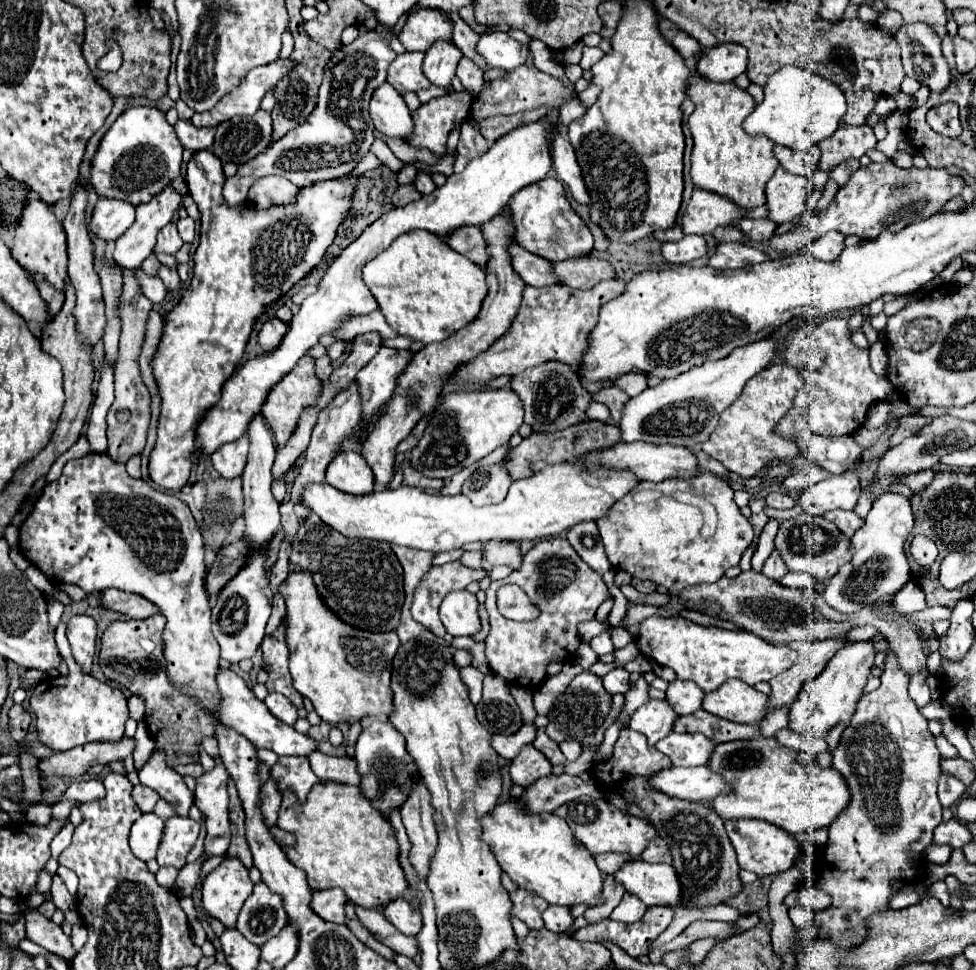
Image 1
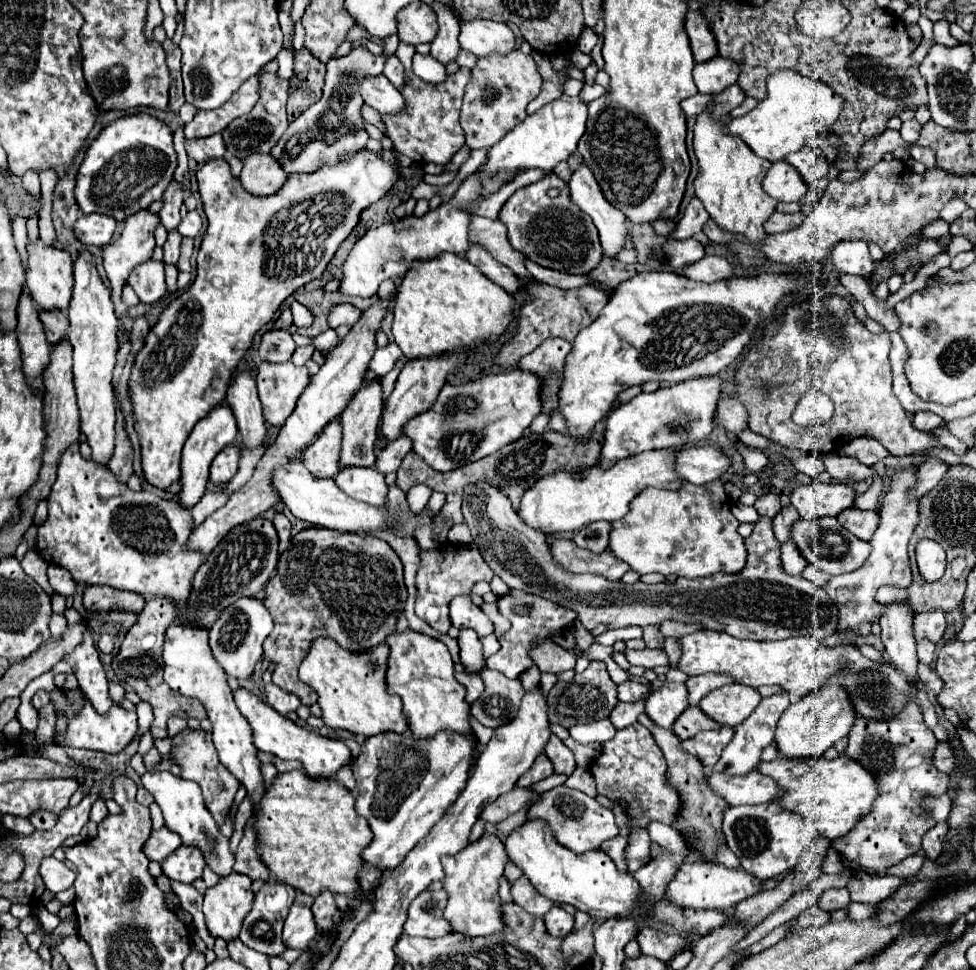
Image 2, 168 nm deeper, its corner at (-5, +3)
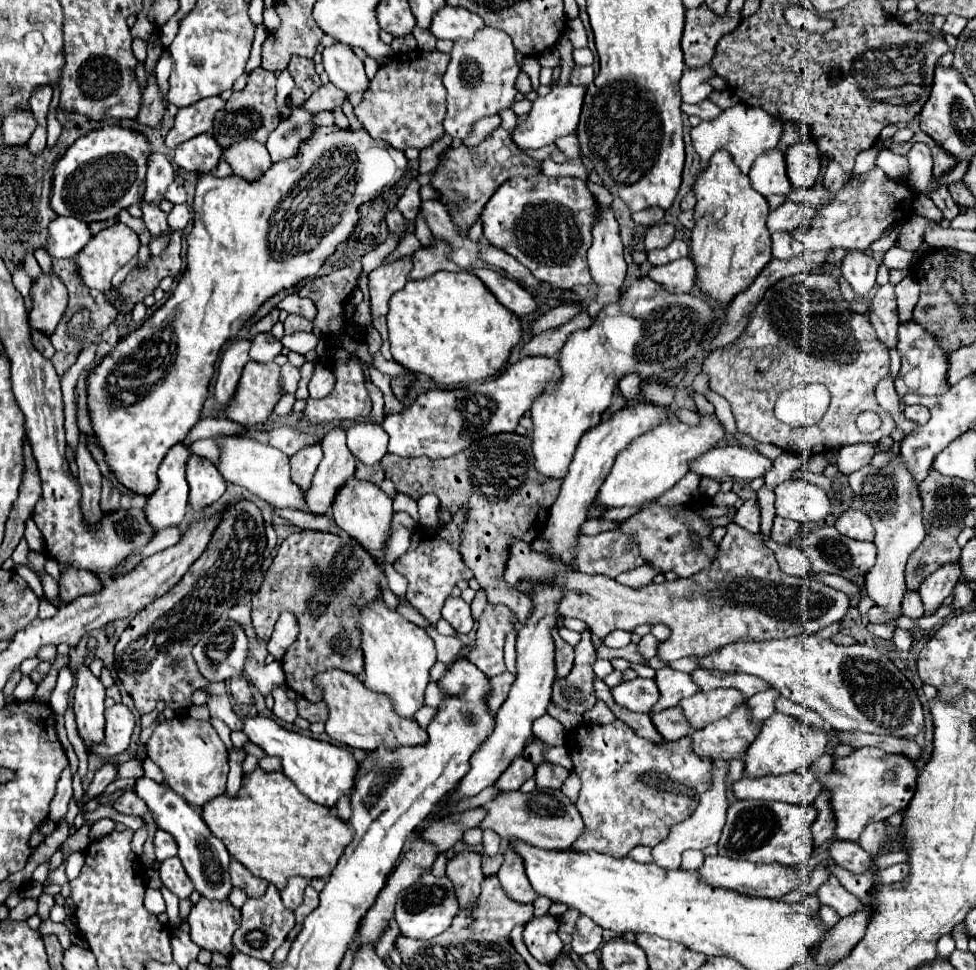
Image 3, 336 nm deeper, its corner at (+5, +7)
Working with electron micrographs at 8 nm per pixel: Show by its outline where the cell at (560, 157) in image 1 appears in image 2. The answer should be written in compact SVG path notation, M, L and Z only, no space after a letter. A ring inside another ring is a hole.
M581 163L575 169L569 181L569 189L573 203L579 205L579 209L587 213L593 219L595 227L599 229L603 255L615 257L621 251L627 235L625 215L619 209L615 209L609 201L605 201L593 173L585 163Z

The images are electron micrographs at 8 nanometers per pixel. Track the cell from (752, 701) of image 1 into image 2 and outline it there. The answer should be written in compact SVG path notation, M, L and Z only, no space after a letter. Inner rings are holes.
M733 683L707 693L699 703L699 707L717 723L735 727L741 721L745 721L745 717L749 717L749 713L753 713L753 709L759 703L761 695L757 693L757 689Z

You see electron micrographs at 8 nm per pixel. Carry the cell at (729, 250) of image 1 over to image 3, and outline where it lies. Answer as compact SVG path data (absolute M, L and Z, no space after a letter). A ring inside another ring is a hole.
M689 257L671 261L669 265L653 267L649 277L663 285L669 293L689 293L695 287L695 265Z

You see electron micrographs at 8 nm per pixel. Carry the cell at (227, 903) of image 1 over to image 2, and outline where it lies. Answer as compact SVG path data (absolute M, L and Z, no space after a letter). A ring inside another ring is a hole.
M231 873L229 877L221 877L215 887L209 887L205 891L203 913L207 929L213 937L231 941L239 935L243 919L253 905L251 883L253 881L249 877Z

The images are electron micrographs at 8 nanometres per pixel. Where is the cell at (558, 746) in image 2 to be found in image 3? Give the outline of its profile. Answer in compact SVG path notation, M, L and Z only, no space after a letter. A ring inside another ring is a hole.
M547 763L537 765L535 779L537 779L537 787L541 789L561 789L567 777L569 777L569 771L563 767L547 765Z

